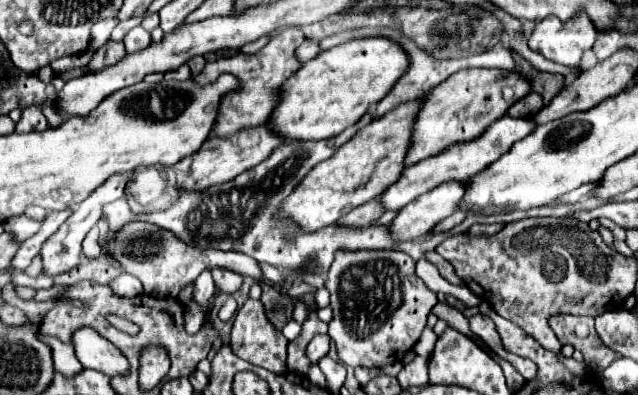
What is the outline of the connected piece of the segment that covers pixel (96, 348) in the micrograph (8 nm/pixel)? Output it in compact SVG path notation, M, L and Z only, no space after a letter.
M78 329L74 333L74 349L78 361L86 369L98 369L108 377L126 377L126 373L130 373L130 363L126 357L94 329Z

